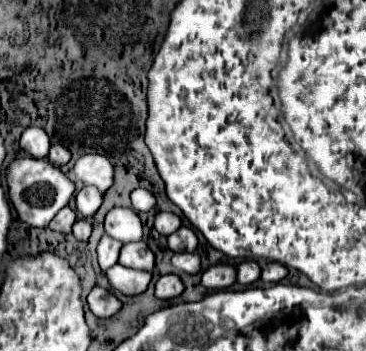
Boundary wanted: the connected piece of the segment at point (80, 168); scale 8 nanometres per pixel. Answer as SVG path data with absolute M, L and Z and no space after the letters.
M102 155L80 157L74 165L74 173L84 185L94 185L102 193L106 193L114 181L114 169L112 169L110 161Z

